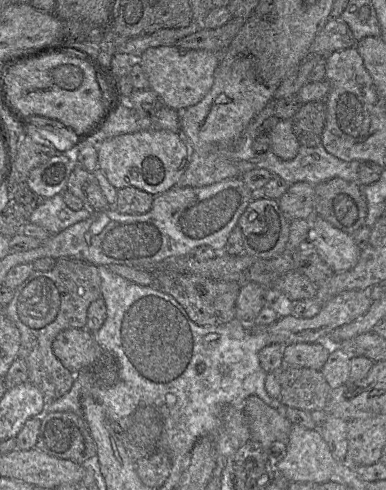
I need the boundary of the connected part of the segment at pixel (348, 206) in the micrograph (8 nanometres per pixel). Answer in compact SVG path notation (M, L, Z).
M335 177L314 186L314 213L353 236L365 225L366 196L359 183Z

